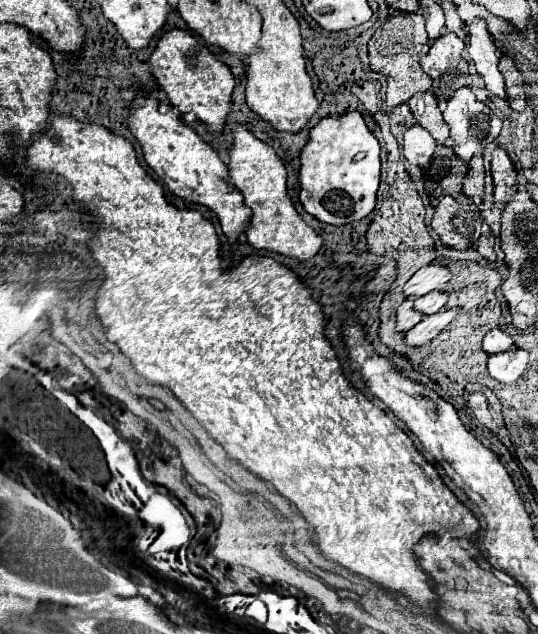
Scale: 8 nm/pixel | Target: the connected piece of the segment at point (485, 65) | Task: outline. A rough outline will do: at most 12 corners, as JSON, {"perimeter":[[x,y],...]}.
{"perimeter":[[485,21],[469,29],[469,57],[485,87],[505,97],[497,69],[501,51],[493,45]]}

